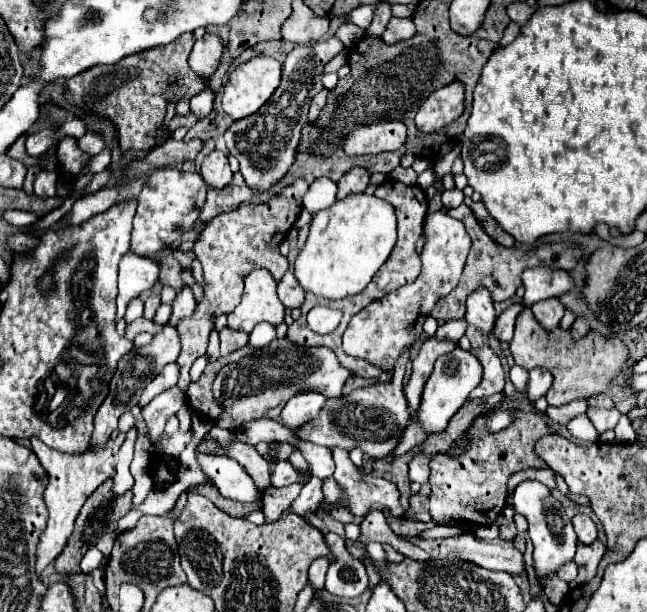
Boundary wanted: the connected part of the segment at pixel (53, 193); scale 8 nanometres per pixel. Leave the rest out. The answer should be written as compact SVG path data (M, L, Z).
M42 170L34 182L34 194L38 198L56 198L58 196L58 176L56 172Z

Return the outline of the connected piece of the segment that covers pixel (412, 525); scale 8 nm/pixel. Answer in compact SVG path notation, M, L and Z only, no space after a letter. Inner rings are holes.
M394 518L393 524L394 525L392 525L393 527L391 526L391 528L395 534L409 537L416 536L420 534L422 531L430 529L437 525L433 520L430 520L429 522L422 522L422 521L408 522L401 519L401 528L400 528L400 519Z

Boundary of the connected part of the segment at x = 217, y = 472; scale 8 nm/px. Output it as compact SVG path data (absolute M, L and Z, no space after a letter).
M196 452L196 460L204 470L204 474L218 486L218 492L224 498L238 502L254 502L260 498L254 480L236 460L228 456L216 456L204 452Z

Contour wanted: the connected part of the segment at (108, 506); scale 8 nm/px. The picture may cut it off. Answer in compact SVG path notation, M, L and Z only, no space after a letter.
M108 478L104 484L100 484L94 490L94 494L90 494L88 502L82 506L82 510L80 510L80 514L76 518L76 528L74 528L72 536L68 538L68 544L62 550L62 554L56 558L56 570L58 572L80 572L78 564L80 564L82 556L86 554L86 550L90 546L94 546L102 534L114 532L116 526L118 526L118 520L130 512L130 508L132 508L132 490L124 492L122 496L116 496L112 492L112 486L114 486L114 480Z

